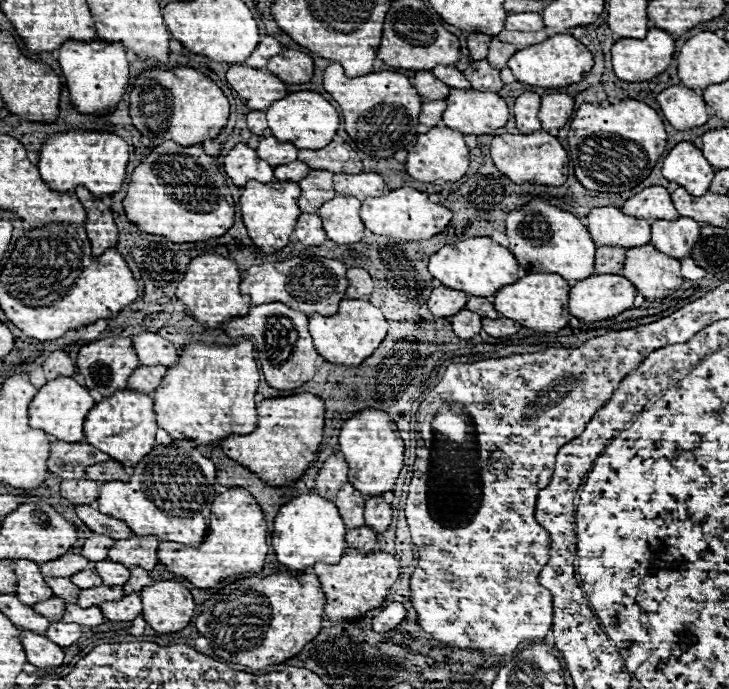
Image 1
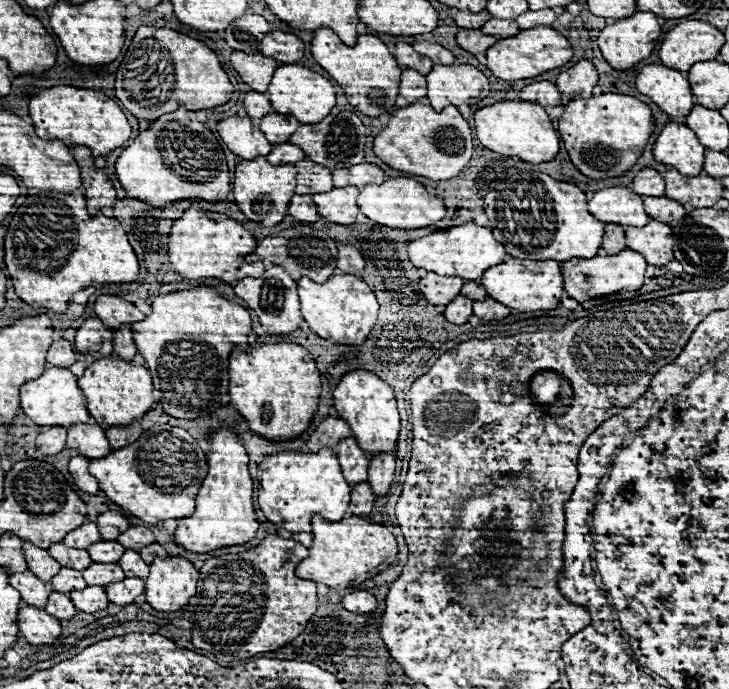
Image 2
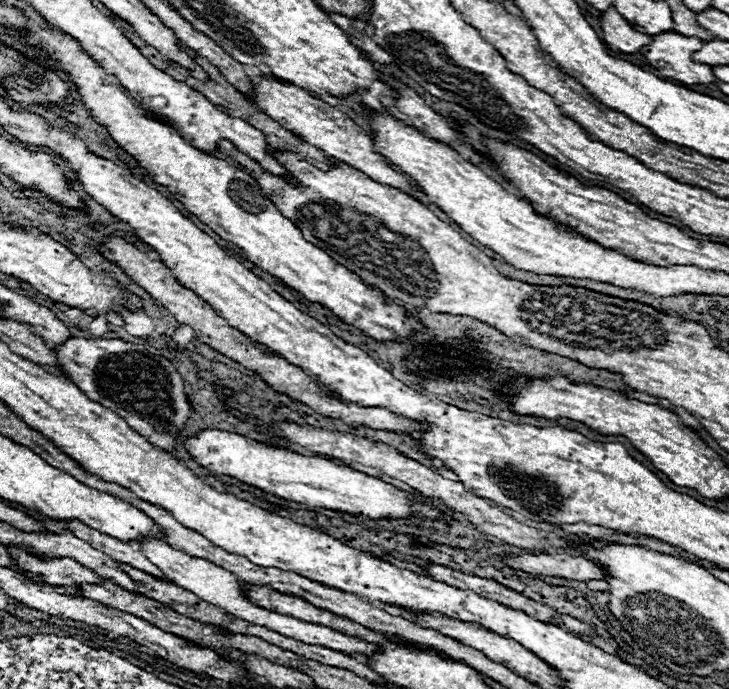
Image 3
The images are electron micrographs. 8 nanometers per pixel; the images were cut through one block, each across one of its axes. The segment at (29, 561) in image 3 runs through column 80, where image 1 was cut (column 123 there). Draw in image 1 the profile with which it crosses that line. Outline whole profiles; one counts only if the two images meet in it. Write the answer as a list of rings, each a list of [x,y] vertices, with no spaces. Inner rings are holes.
[[[112,560],[96,562],[94,570],[98,572],[98,576],[102,576],[102,584],[124,584],[130,578],[130,570],[124,564]]]

